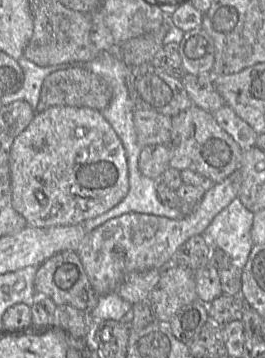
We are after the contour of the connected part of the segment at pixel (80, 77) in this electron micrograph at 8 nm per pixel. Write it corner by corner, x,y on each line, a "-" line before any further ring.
71,66
57,70
44,79
35,113
53,106
105,109
113,95
110,84
90,70

